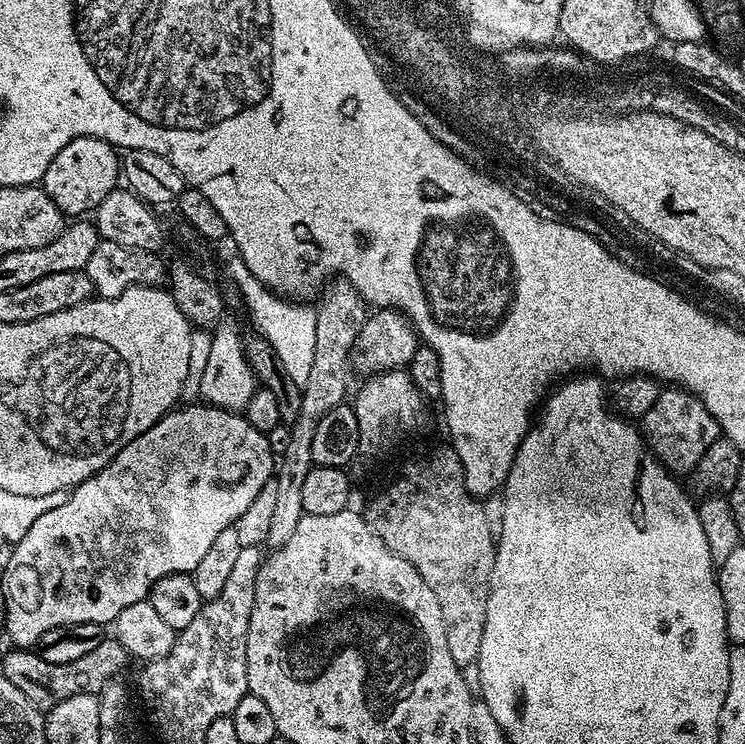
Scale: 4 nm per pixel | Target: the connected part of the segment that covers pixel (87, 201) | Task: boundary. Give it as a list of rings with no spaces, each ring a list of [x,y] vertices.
[[[79,136],[54,154],[50,166],[44,171],[42,187],[65,217],[84,218],[95,213],[102,198],[118,186],[121,176],[122,160],[113,145],[93,136]]]

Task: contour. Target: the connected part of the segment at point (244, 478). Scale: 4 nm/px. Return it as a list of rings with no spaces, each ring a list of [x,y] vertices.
[[[192,402],[188,408],[177,407],[167,412],[153,428],[148,428],[138,438],[134,438],[118,453],[102,470],[95,472],[88,480],[77,484],[68,494],[68,500],[58,506],[58,510],[49,510],[26,530],[26,538],[19,540],[11,549],[8,561],[4,564],[4,628],[13,640],[15,647],[28,650],[39,645],[42,634],[46,630],[54,630],[63,624],[81,624],[94,622],[95,624],[111,625],[134,602],[148,600],[152,588],[162,578],[179,572],[191,574],[195,572],[198,562],[210,550],[214,538],[222,534],[224,528],[235,525],[236,519],[246,514],[246,506],[258,498],[258,490],[270,483],[274,476],[274,460],[272,464],[272,448],[268,445],[269,437],[259,432],[243,415],[228,411],[227,408],[214,408],[203,402]]]

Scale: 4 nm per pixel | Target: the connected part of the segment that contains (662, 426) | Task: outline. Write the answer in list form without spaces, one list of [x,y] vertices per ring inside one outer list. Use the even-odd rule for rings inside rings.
[[[672,386],[661,391],[660,397],[647,410],[642,421],[644,443],[653,456],[673,474],[691,473],[698,466],[702,454],[715,440],[721,439],[722,433],[718,422],[706,410],[700,397]]]

